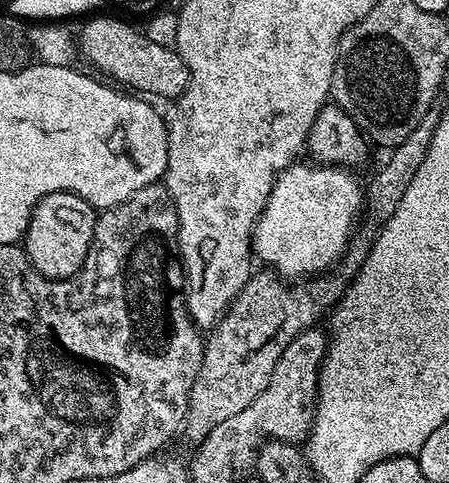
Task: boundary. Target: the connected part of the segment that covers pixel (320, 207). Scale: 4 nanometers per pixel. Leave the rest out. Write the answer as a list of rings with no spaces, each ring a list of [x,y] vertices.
[[[315,161],[291,163],[276,178],[274,189],[258,217],[252,230],[252,253],[260,259],[265,268],[271,269],[285,281],[303,281],[309,277],[320,277],[335,268],[344,258],[350,246],[354,228],[361,218],[366,198],[365,188],[355,179],[351,170],[331,165],[321,165]]]

